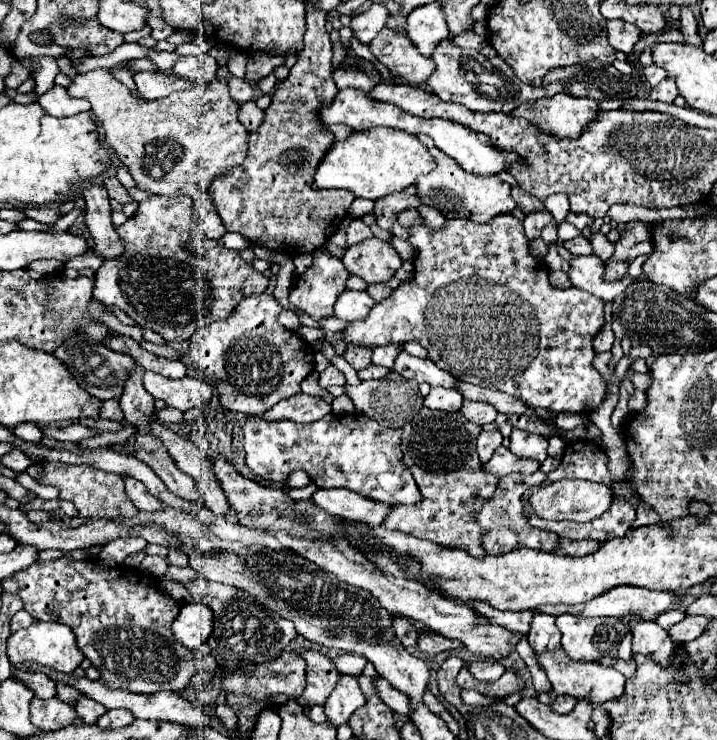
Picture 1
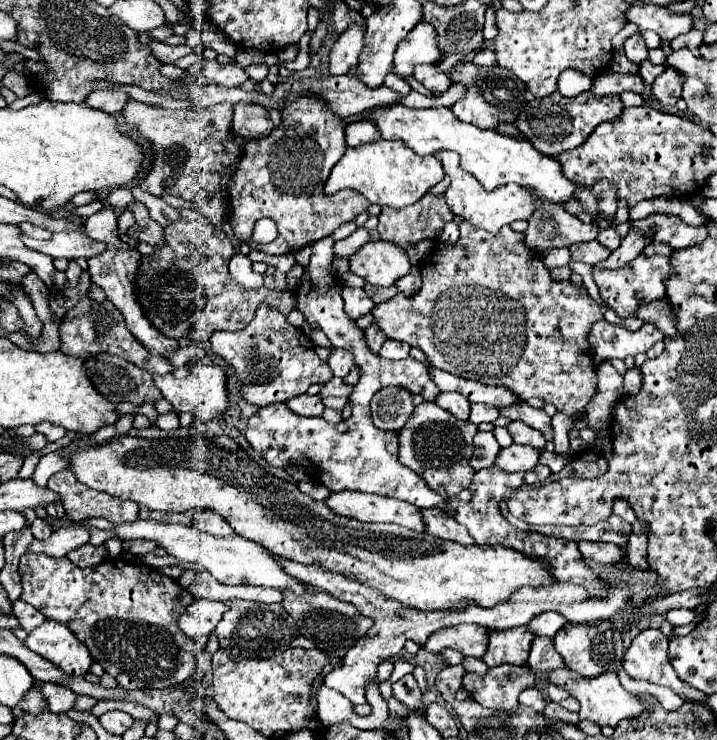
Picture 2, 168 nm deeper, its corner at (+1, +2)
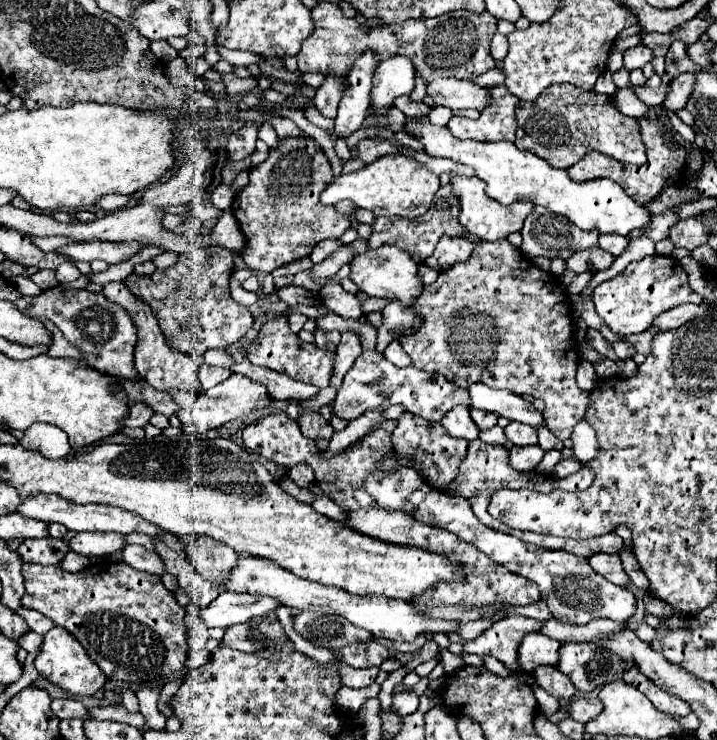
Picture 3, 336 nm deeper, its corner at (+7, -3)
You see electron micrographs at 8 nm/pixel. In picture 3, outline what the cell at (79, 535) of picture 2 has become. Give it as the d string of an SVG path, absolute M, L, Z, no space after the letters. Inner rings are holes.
M78 533L70 541L70 549L80 555L114 555L118 551L124 551L126 537L120 533Z

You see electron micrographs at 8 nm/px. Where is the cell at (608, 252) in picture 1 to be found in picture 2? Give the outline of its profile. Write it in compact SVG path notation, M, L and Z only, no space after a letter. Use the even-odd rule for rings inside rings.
M612 226L610 228L602 228L600 234L598 234L598 242L602 246L606 246L610 252L614 252L620 246L620 236L616 234L616 230Z

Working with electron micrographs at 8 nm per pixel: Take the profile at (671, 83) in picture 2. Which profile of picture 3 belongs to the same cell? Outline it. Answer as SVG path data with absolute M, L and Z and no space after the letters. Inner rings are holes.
M686 73L686 75L678 75L672 85L670 85L670 91L668 91L668 97L664 101L664 107L670 109L670 111L678 111L678 109L684 109L690 95L692 95L692 89L694 89L694 83L696 83L696 75L694 73Z

